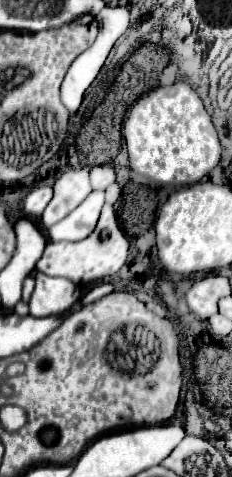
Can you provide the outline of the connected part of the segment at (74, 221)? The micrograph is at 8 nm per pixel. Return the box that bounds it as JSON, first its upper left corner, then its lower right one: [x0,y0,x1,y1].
[48,189,106,241]

